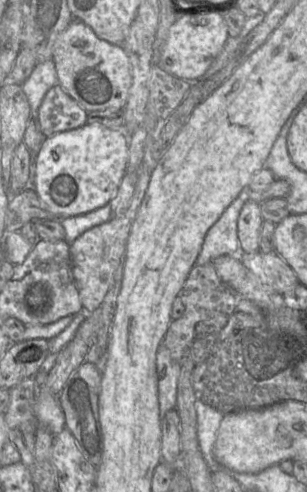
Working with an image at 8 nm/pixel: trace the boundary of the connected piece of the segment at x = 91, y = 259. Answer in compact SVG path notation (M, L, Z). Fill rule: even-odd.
M142 162L137 169L137 183L127 210L123 214L87 230L70 246L73 275L84 307L83 310L87 312L93 312L101 307L106 294L114 284L115 272L125 257L131 228L146 194L150 178L151 173Z

